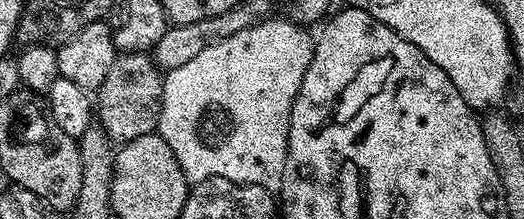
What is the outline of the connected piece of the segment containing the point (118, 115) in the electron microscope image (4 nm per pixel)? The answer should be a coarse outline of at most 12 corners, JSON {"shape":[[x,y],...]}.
{"shape":[[118,54],[95,111],[120,145],[157,131],[163,75]]}

